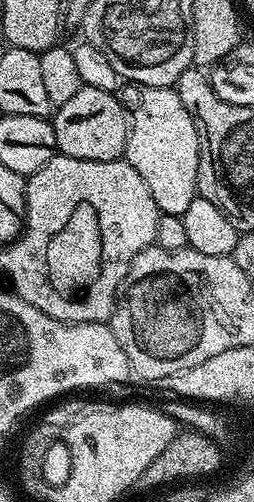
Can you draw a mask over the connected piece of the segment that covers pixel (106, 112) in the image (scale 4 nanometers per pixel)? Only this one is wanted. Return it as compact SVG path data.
M84 85L53 113L55 147L64 157L90 161L118 161L127 151L129 118L123 102L116 94Z

